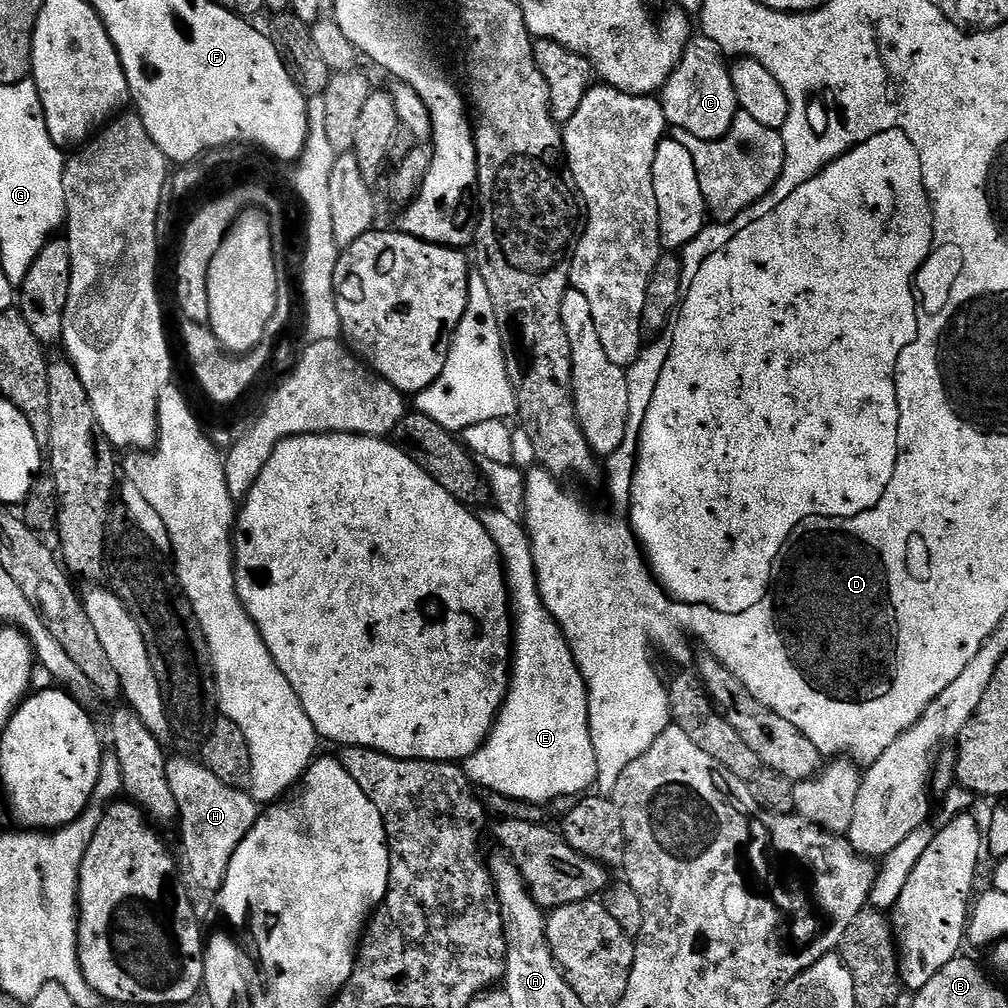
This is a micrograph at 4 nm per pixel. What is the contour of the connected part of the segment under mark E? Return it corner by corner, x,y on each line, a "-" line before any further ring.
495,506
481,507
478,517
486,534
494,538
494,546
499,550
500,560
504,564
504,578
508,581
510,611
514,621
516,657
510,660
508,695
500,705
496,724
488,735
488,741
473,756
463,761
464,773
477,789
506,794
506,798
547,805
559,795
579,797
595,785
598,774
594,742
588,725
588,687
574,662
574,654
566,642
560,623
542,602
527,527
521,521
502,514
502,510

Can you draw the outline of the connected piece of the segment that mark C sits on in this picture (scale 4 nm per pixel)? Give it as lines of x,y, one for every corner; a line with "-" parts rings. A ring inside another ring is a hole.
696,34
689,40
680,65
658,96
673,129
686,130
699,140
720,140
728,133
738,105
730,64
724,60
727,60
726,53
710,37

